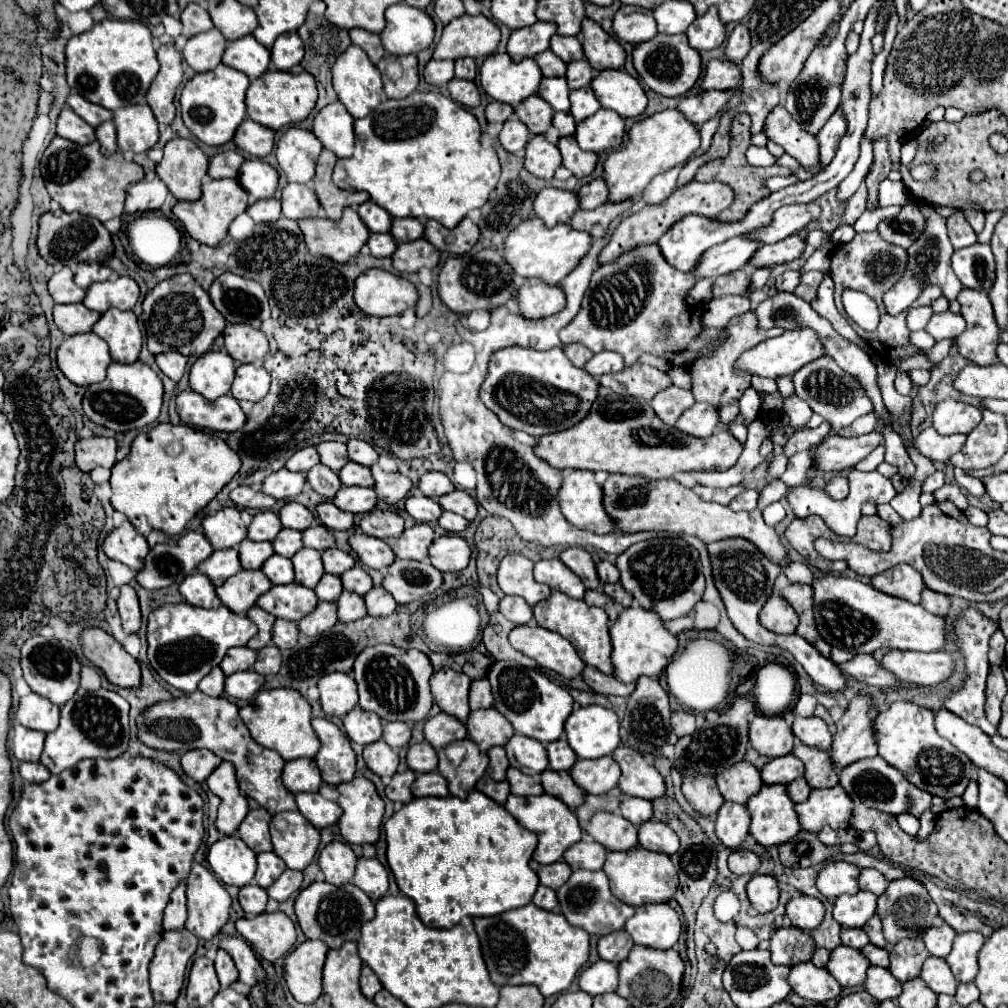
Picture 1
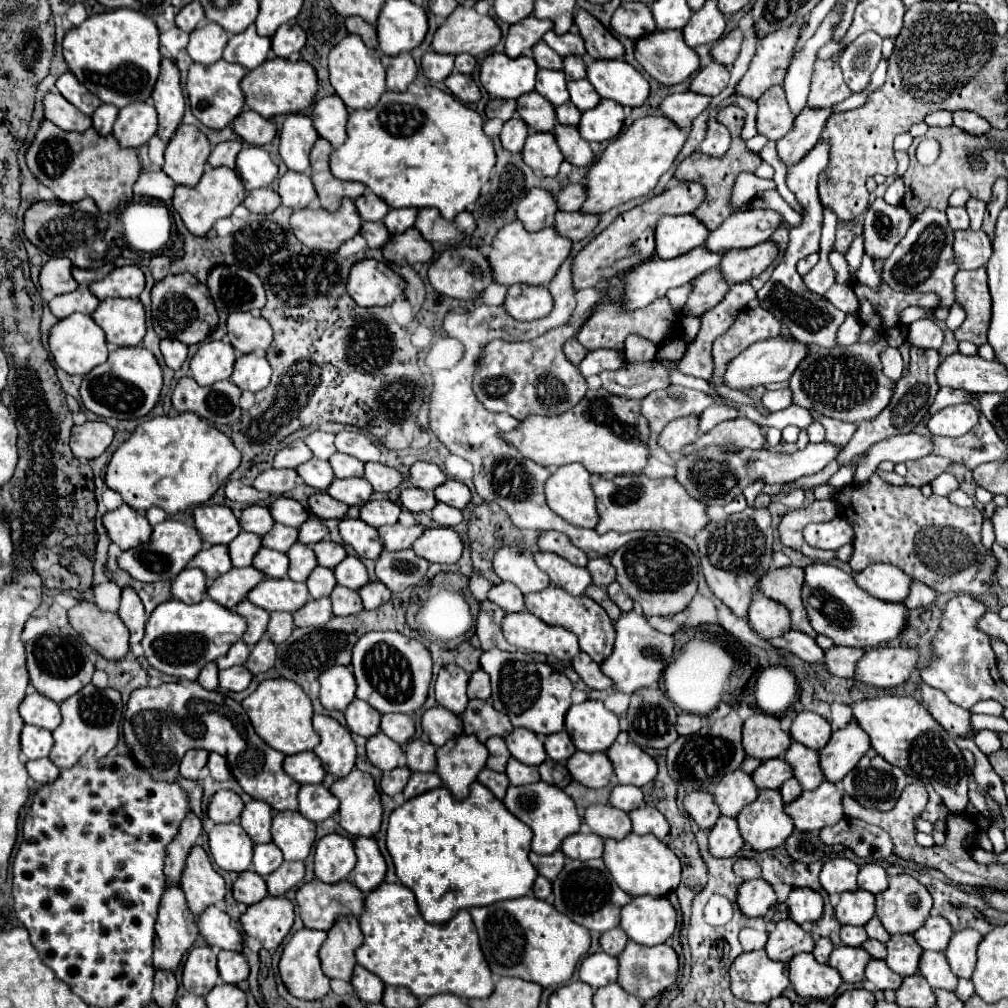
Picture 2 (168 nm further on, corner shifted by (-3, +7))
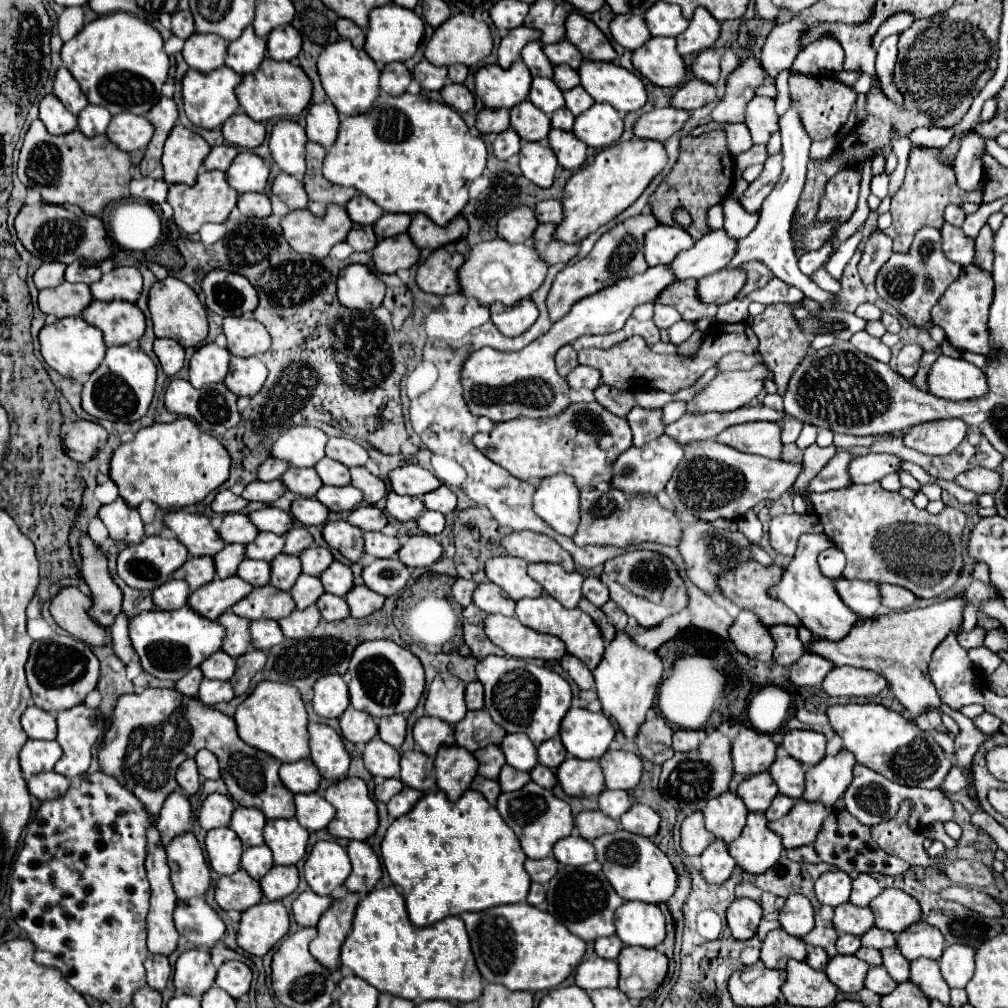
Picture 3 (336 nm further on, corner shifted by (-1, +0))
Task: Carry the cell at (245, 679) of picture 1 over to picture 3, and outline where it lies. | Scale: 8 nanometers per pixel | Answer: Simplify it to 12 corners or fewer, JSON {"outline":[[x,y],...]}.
{"outline":[[205,678],[199,698],[213,706],[235,698],[229,680]]}

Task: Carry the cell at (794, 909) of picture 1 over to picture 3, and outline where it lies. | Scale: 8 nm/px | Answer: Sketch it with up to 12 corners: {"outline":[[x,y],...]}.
{"outline":[[801,894],[787,896],[779,910],[785,932],[803,938],[815,912]]}

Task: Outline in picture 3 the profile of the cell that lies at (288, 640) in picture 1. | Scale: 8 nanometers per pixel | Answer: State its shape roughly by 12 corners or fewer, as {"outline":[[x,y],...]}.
{"outline":[[275,620],[251,624],[251,646],[271,650],[283,642]]}

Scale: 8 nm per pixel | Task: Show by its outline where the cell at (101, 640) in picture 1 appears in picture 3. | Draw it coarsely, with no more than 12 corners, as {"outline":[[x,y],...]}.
{"outline":[[79,588],[51,600],[51,616],[87,646],[105,646],[107,628],[89,616]]}

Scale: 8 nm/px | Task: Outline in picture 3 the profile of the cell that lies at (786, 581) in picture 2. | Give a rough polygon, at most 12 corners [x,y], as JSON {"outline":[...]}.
{"outline":[[755,560],[721,574],[719,590],[767,626],[801,620],[769,588],[783,576],[779,566]]}

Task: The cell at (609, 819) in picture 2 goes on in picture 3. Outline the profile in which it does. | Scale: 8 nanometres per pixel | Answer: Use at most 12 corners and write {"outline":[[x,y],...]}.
{"outline":[[601,810],[577,814],[575,826],[585,840],[619,830]]}

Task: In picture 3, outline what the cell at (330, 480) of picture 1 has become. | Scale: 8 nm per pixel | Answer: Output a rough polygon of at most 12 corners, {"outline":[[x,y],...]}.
{"outline":[[295,468],[281,480],[291,492],[313,498],[323,486],[315,468]]}

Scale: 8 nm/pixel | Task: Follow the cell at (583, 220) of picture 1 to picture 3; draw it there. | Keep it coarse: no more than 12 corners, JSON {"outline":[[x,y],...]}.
{"outline":[[539,224],[535,248],[549,264],[569,262],[579,242],[555,238],[557,224]]}

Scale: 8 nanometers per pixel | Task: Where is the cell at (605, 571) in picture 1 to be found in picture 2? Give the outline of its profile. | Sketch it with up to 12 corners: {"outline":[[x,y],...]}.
{"outline":[[605,557],[591,559],[591,583],[601,587],[615,581],[615,567]]}

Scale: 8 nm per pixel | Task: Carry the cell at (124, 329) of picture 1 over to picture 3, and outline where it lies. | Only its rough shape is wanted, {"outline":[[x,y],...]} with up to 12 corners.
{"outline":[[93,300],[81,316],[107,346],[135,344],[143,312],[123,300]]}

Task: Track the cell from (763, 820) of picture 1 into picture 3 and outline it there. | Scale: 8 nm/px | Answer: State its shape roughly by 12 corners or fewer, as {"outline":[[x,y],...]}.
{"outline":[[751,812],[729,852],[739,868],[761,874],[779,860],[781,836]]}

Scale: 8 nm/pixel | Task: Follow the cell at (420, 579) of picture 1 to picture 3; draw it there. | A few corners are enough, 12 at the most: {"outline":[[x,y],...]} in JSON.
{"outline":[[399,558],[363,568],[365,584],[383,596],[401,592],[411,578]]}

